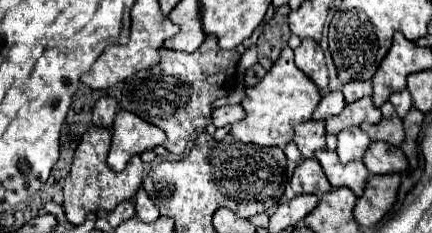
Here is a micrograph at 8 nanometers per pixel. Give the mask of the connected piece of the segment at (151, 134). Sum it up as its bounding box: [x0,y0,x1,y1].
[107,110,165,172]

